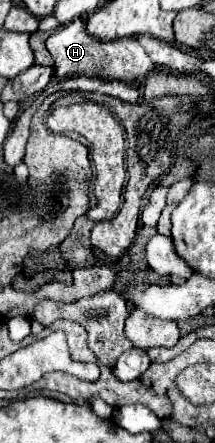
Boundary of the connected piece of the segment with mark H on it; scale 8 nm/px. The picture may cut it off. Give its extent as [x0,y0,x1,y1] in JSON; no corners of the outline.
[47,18,153,82]

